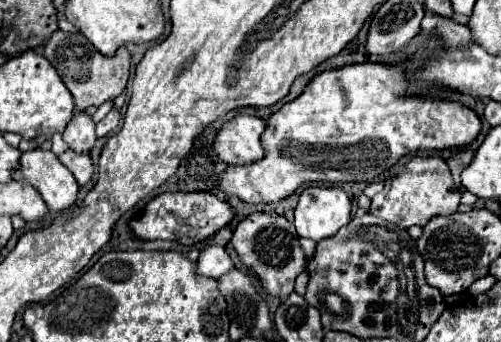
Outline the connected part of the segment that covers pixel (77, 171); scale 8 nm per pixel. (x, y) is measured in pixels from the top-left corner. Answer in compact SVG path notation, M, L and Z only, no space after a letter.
M68 149L68 151L64 151L58 159L72 171L72 175L74 175L76 181L78 181L78 185L84 185L84 183L88 183L88 181L92 179L94 167L92 167L92 161L90 161L88 155L76 153L76 151Z

